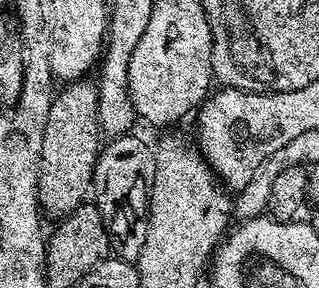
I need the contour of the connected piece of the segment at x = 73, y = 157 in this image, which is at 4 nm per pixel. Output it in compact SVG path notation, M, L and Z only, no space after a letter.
M73 80L53 96L44 129L42 162L39 164L37 200L53 220L63 220L90 197L93 169L101 154L103 131L97 120L99 92L93 80Z

